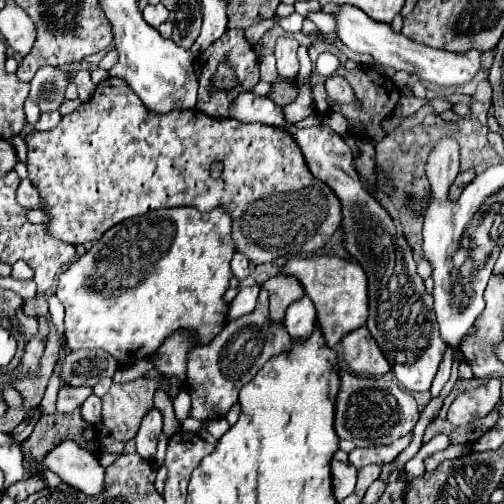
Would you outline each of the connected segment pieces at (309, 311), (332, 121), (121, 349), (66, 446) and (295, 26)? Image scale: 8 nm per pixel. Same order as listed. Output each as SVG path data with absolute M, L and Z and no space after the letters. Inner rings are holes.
M306 296L302 300L298 300L294 306L288 306L286 312L286 328L290 334L292 342L298 340L306 340L312 332L314 332L314 322L316 322L316 312L314 312L314 304L306 300Z
M330 114L330 116L324 116L322 124L326 124L328 128L332 128L332 130L334 130L336 134L340 134L340 136L344 136L344 134L348 132L348 122L346 122L346 118L344 118L342 114Z
M186 206L154 210L112 226L84 256L76 258L58 276L56 296L66 308L66 346L70 346L70 350L102 348L112 354L120 366L128 366L150 358L176 330L194 336L198 346L208 344L228 324L228 306L222 298L232 278L230 260L234 244L230 230L232 220L226 210L216 208L202 214Z
M72 440L56 444L42 464L44 468L56 472L66 484L88 496L96 496L104 490L104 468L98 458Z
M277 14L274 15L274 18L277 24L283 28L286 32L296 33L301 31L303 19L292 19L292 18L283 18L279 17Z

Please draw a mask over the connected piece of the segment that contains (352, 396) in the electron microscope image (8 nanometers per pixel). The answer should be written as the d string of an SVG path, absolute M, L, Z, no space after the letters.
M346 370L340 372L340 392L336 396L334 428L338 438L354 442L356 448L386 446L400 436L412 432L420 418L418 404L410 392L406 392L394 378L358 378Z

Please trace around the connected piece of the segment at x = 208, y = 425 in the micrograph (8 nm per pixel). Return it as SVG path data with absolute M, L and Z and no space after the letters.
M220 418L218 420L203 422L203 427L205 427L208 432L214 436L214 438L220 438L225 432L230 429L230 424L225 420L225 418Z

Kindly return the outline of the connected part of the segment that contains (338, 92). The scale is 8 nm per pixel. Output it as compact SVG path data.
M332 74L328 80L326 80L326 92L328 96L334 100L334 102L344 102L344 104L350 104L354 102L354 90L350 88L350 84L338 76L338 74Z

